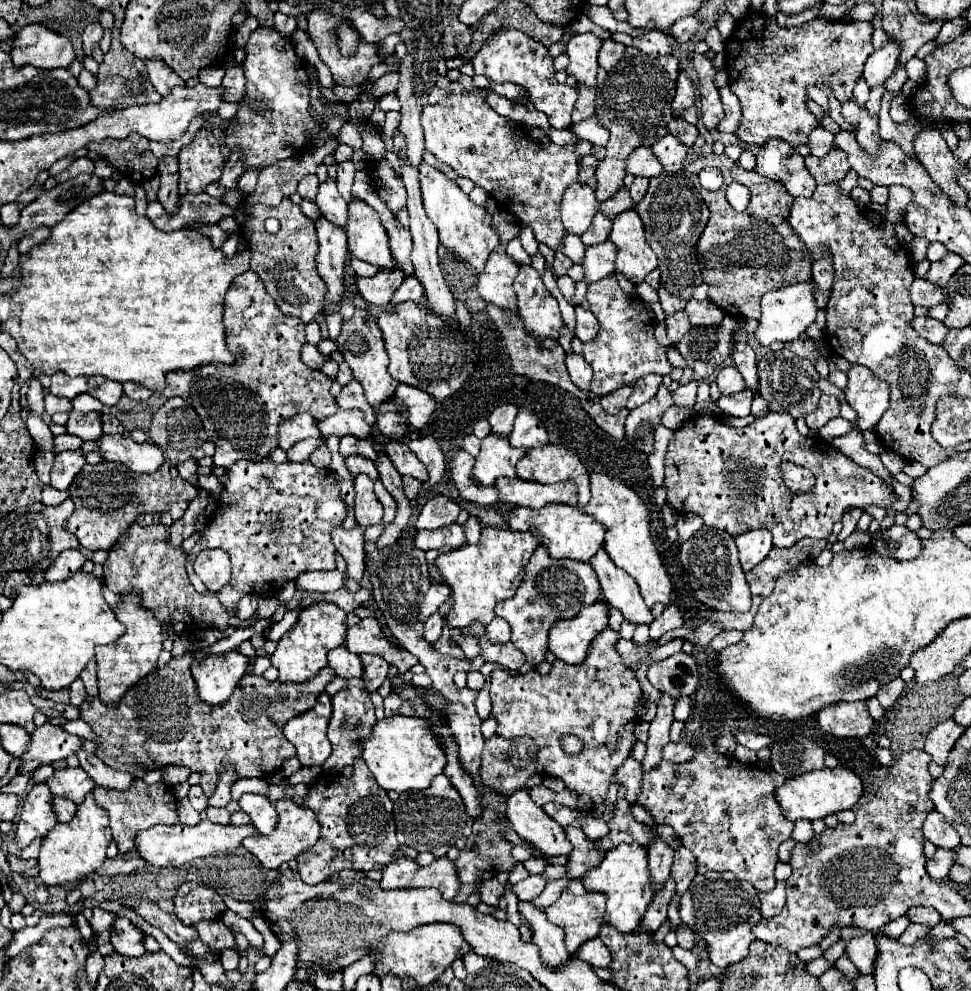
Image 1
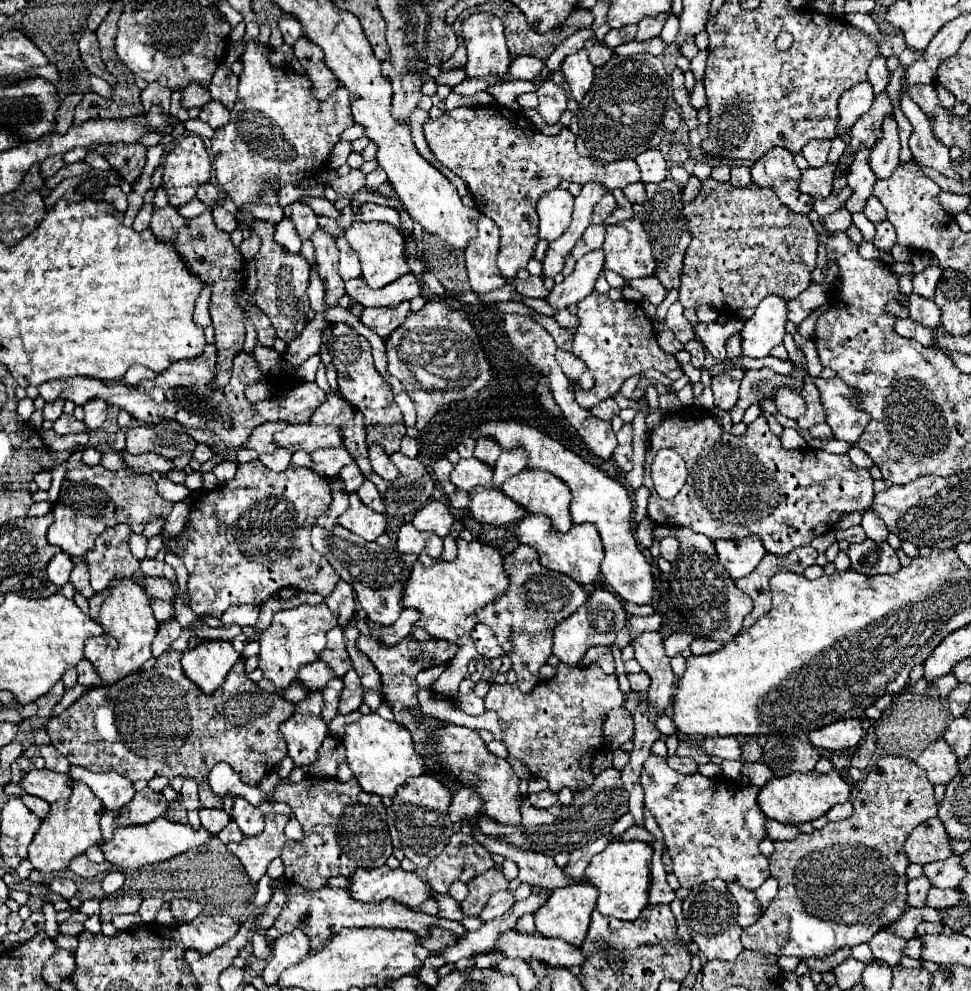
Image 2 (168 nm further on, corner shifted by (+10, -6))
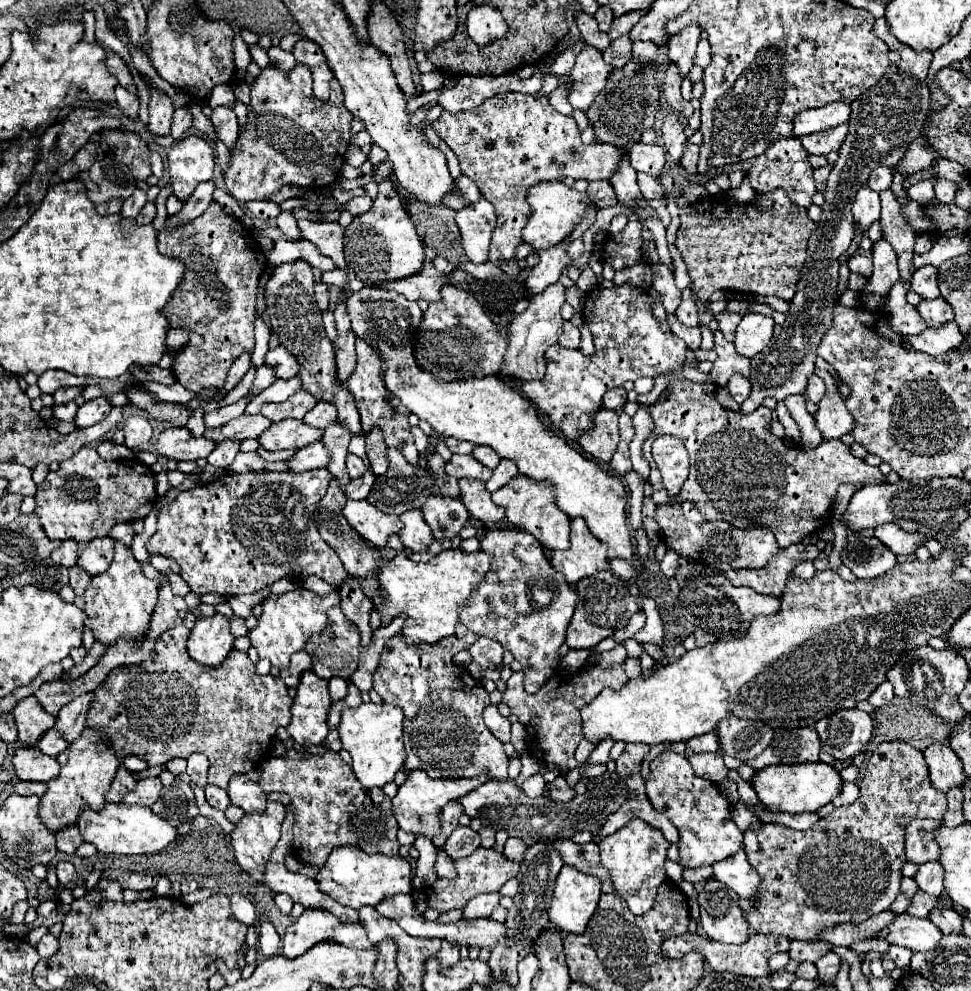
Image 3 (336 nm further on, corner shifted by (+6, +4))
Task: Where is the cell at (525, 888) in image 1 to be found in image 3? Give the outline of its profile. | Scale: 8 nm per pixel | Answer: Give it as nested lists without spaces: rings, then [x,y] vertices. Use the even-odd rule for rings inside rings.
[[[489,892],[489,894],[479,894],[467,902],[463,908],[463,918],[489,918],[491,912],[499,906],[501,894],[499,892]]]

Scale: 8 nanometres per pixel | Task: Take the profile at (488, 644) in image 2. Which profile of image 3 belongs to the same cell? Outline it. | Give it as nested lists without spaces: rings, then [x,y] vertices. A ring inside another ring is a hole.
[[[479,638],[471,648],[471,656],[473,656],[473,662],[481,664],[483,668],[489,666],[489,662],[493,662],[495,666],[501,666],[501,658],[503,658],[503,644],[499,640],[493,640],[493,638]]]

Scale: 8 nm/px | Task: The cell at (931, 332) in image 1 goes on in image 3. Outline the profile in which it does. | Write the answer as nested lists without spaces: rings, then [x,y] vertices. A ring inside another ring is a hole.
[[[909,280],[895,282],[895,286],[889,292],[889,302],[887,302],[885,312],[887,312],[887,320],[891,322],[891,326],[897,326],[901,334],[919,334],[927,328],[927,324],[923,322],[915,306],[911,306],[905,300],[905,292],[909,288],[911,288]]]

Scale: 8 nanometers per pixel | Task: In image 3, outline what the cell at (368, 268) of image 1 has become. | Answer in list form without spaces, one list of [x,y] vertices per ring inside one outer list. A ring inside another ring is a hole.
[[[299,220],[301,238],[307,238],[317,246],[317,250],[325,256],[329,256],[337,268],[347,270],[347,260],[343,252],[343,234],[345,228],[339,222],[311,222],[311,220]]]

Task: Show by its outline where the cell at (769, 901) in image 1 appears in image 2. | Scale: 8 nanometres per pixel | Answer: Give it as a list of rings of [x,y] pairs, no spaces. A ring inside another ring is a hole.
[[[727,882],[727,888],[729,892],[735,896],[737,900],[737,906],[739,906],[739,918],[737,922],[747,928],[751,926],[753,922],[757,922],[757,912],[759,912],[759,902],[755,898],[755,892],[753,890],[747,890],[735,882]]]

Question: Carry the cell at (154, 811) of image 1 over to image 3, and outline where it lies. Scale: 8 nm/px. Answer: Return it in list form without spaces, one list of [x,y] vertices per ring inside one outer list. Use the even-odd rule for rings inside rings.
[[[141,778],[137,782],[135,790],[123,798],[123,804],[127,804],[127,806],[133,806],[133,804],[153,806],[161,794],[161,788],[163,788],[163,784],[159,778]]]

